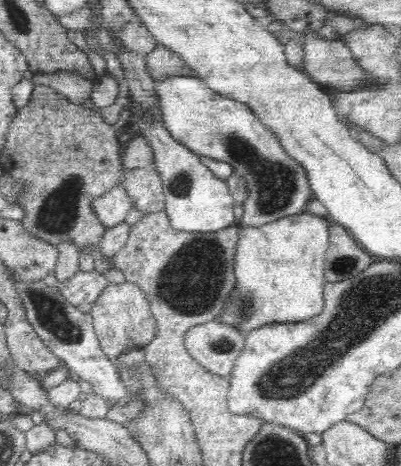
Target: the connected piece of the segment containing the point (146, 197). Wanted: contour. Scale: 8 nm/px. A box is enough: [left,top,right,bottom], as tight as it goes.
[120,168,165,214]

